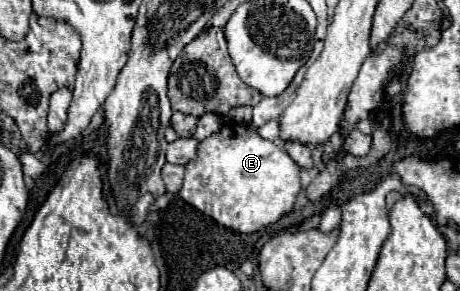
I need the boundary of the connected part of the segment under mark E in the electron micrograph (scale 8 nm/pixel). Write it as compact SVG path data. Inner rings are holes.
M223 123L217 135L209 135L209 139L199 141L197 159L185 165L185 179L179 189L179 195L199 209L201 213L215 219L219 225L233 229L237 233L255 233L275 221L281 215L293 209L295 197L301 191L299 187L299 165L293 163L283 145L275 141L263 139L255 127L245 123Z

